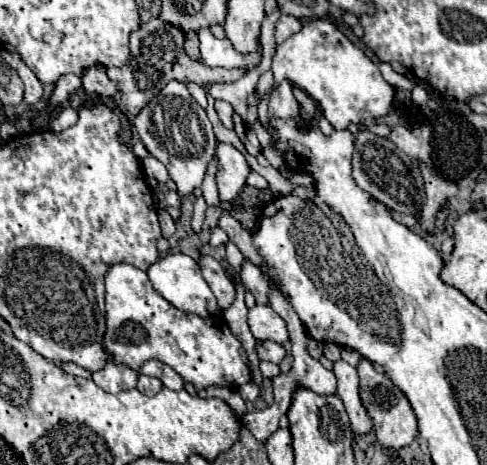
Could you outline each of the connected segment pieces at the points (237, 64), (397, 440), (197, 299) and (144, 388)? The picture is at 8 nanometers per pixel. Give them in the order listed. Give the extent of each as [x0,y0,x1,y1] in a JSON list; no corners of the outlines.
[[200,30,262,68],[358,360,418,448],[148,254,218,318],[136,374,162,396]]

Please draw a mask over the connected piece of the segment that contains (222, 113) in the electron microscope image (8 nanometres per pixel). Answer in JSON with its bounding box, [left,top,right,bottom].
[216,102,234,130]

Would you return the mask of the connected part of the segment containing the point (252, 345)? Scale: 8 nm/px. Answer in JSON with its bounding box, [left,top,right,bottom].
[224,288,263,387]

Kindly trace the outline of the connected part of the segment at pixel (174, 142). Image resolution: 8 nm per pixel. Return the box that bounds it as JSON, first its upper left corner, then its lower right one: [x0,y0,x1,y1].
[134,80,216,196]

